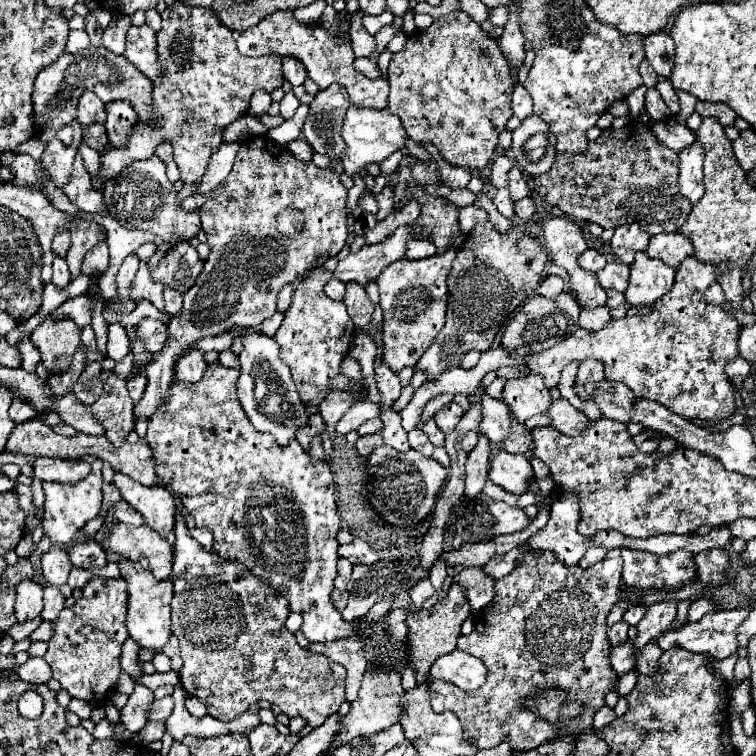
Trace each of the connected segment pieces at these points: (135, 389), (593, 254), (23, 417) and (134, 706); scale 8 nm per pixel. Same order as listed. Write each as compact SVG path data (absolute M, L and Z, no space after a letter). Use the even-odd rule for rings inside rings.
M138 375L138 377L132 377L128 379L128 391L130 391L130 397L134 403L138 403L144 395L144 389L146 389L146 377Z
M588 249L588 251L584 251L584 253L578 257L578 263L580 263L582 269L596 273L596 271L600 271L600 269L606 265L606 257L604 257L602 253L594 251L594 249Z
M14 395L14 403L12 403L12 413L16 413L16 417L10 417L14 423L24 423L28 419L34 419L34 415L36 415L34 407L30 407L28 403L22 403L22 399L16 399L16 395Z
M136 683L134 693L130 695L130 699L128 699L128 703L126 703L126 707L122 709L122 715L120 715L120 719L122 719L122 723L126 725L128 731L138 733L146 725L146 721L148 721L146 711L152 705L152 701L154 701L152 691L148 687L144 687L142 683Z

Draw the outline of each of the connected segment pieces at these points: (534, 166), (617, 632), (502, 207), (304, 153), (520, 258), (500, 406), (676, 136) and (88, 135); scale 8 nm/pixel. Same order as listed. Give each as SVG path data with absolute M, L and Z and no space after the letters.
M530 115L522 121L512 133L510 153L516 159L516 165L530 175L542 175L550 169L556 149L554 135L550 127L536 115Z
M618 621L612 627L608 627L608 639L610 639L610 643L618 645L618 643L626 641L628 639L628 627L630 625L626 621Z
M498 189L496 191L496 195L494 195L494 205L496 205L496 209L504 215L504 217L514 217L514 203L512 203L512 199L510 199L510 195L508 195L508 189Z
M296 139L288 145L288 149L290 149L290 153L294 155L297 159L307 163L310 162L313 156L312 147L305 141L301 139Z
M478 223L460 245L446 279L446 325L418 361L416 371L426 371L426 379L438 379L442 371L458 367L466 351L488 351L500 325L512 317L516 307L536 293L548 261L550 255L542 243L518 227L512 225L508 233L500 233L492 223Z
M490 395L482 397L482 423L480 429L492 443L502 445L510 433L510 413L504 409L504 403L492 399Z
M668 117L664 121L656 121L656 123L652 123L652 127L654 127L654 133L658 135L658 139L662 139L662 143L666 143L676 153L690 147L696 141L696 135L686 125L678 123L672 117Z
M94 123L94 125L86 127L86 129L82 131L82 139L84 139L84 143L86 143L88 147L92 147L92 149L96 149L96 151L102 151L104 145L108 143L106 129L104 129L104 125L100 125L100 123Z

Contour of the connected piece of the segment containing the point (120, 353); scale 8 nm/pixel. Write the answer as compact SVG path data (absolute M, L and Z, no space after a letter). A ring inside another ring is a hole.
M112 323L108 331L108 357L114 361L120 361L128 353L130 353L130 347L128 347L126 329L120 323Z

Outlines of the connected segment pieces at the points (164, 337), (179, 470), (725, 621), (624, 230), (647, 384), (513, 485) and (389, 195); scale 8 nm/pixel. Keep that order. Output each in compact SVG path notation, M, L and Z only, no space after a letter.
M142 319L136 325L136 331L138 335L142 335L146 349L152 353L160 353L168 341L168 327L164 327L162 321L156 321L156 319Z
M218 361L216 363L210 363L204 377L198 381L198 383L184 383L184 381L176 381L170 385L170 391L168 391L168 397L164 401L162 407L158 407L158 411L150 417L148 421L148 431L146 431L146 441L150 443L152 447L152 453L154 453L154 461L156 461L156 477L160 479L160 483L164 487L168 487L180 501L182 505L188 509L188 513L194 517L196 521L196 527L206 527L214 533L214 551L226 559L236 559L236 561L242 561L256 577L260 577L262 581L268 581L274 589L278 589L280 595L284 595L292 607L292 611L298 611L302 613L304 617L304 625L302 625L302 633L310 639L310 641L334 641L334 639L340 639L340 637L348 637L352 633L352 629L356 627L356 621L348 623L340 617L340 611L332 605L332 589L334 587L334 575L336 575L336 561L338 561L338 555L336 555L336 549L338 549L338 541L336 541L336 533L340 529L340 515L338 515L338 509L336 509L336 487L334 487L334 481L332 481L332 473L330 473L330 467L324 459L312 459L308 455L306 449L300 447L300 443L296 439L290 441L290 445L284 445L280 447L270 435L266 433L258 433L246 411L242 409L242 405L238 403L238 397L236 397L236 381L238 381L238 371L232 369L232 367L224 367L220 365Z
M720 609L720 611L710 611L698 623L684 623L680 627L672 627L670 631L662 633L656 639L656 643L660 645L662 651L668 651L672 647L684 647L686 651L692 651L692 653L704 653L704 655L712 655L714 659L726 659L738 647L736 627L746 617L748 617L748 611L746 609Z
M622 225L616 227L616 233L610 241L614 253L622 259L622 263L632 265L634 261L634 253L638 251L646 251L650 243L650 235L646 231L642 231L638 225Z
M694 257L684 259L676 271L676 283L670 295L666 295L666 299L658 299L658 303L652 303L650 307L630 307L626 317L612 319L594 333L590 333L588 329L576 329L568 339L564 339L556 347L534 355L534 359L528 361L530 373L542 375L548 387L556 387L562 369L570 361L582 363L592 357L604 365L604 379L624 383L640 399L656 401L686 419L728 419L734 413L734 391L728 383L724 365L728 363L728 359L734 359L738 355L740 325L734 317L728 317L728 313L724 313L720 307L704 301L704 291L718 279L718 273L720 267L698 263Z
M498 451L490 461L488 477L508 493L522 495L528 491L528 483L534 477L534 469L526 455Z
M388 186L383 188L383 190L375 197L379 206L379 210L376 214L378 222L386 219L386 217L394 210L393 192L387 187Z

